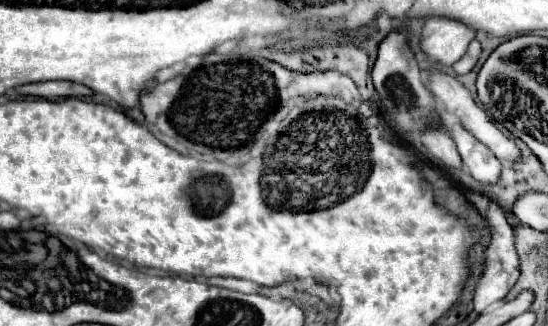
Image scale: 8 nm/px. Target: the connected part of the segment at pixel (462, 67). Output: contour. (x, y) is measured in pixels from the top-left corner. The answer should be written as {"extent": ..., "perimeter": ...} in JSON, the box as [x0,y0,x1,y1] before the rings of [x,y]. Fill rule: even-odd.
{"extent":[452,40,482,74],"perimeter":[[[472,40],[470,46],[468,46],[468,50],[466,50],[466,54],[452,66],[454,72],[456,74],[468,74],[476,66],[476,62],[480,58],[480,52],[482,52],[480,50],[480,42],[478,40]]]}

